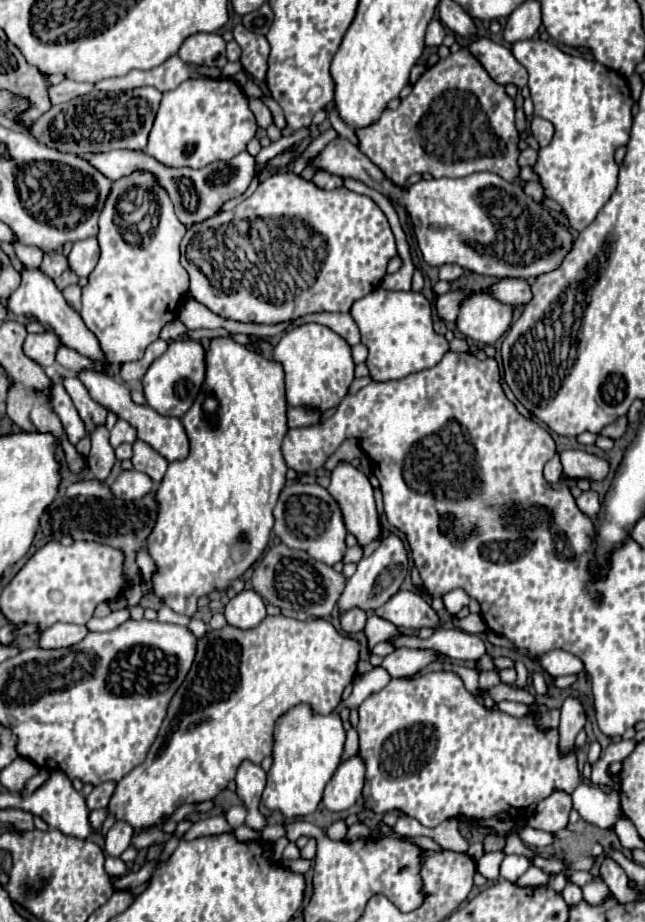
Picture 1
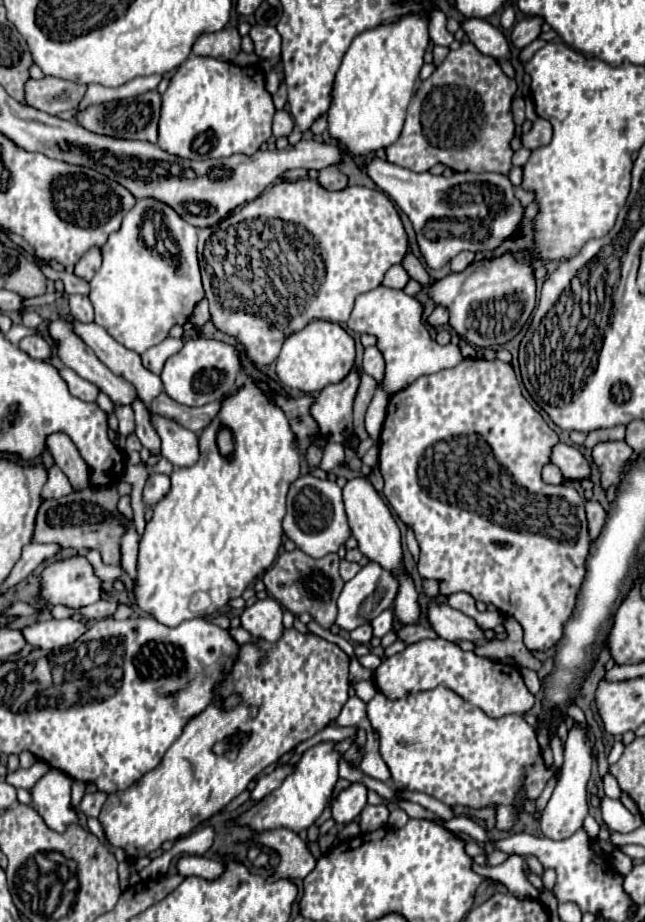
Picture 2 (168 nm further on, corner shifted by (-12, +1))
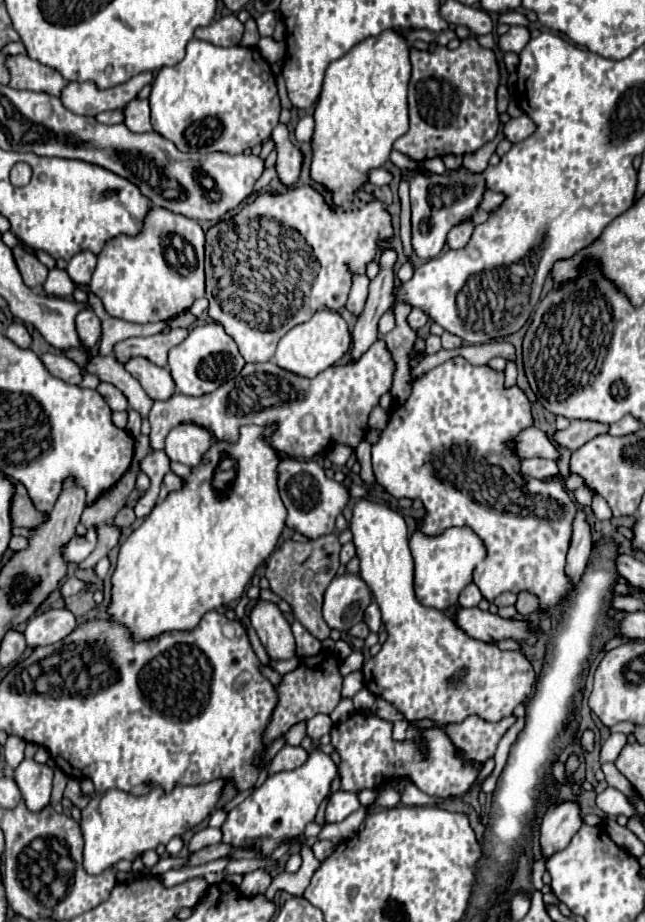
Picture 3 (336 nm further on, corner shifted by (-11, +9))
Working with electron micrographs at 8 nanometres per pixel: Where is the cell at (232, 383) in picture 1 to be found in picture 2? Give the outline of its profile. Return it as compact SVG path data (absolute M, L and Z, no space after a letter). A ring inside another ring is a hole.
M246 379L244 387L222 403L218 417L202 431L198 463L174 469L170 475L170 493L154 507L152 519L146 523L134 579L136 607L152 615L158 623L176 627L184 619L208 617L232 597L240 597L278 555L282 545L282 519L286 515L286 493L290 483L298 477L300 453L294 449L294 433L288 417L266 399L266 395L254 385L254 379ZM222 429L232 433L234 449L230 455L222 455L216 443Z

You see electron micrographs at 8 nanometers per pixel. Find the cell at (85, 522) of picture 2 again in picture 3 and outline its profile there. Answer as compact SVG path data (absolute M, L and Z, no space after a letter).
M15 483L17 493L13 497L13 505L11 505L11 521L15 527L23 527L23 529L33 529L37 525L41 525L41 521L47 521L49 515L41 513L33 501L29 501L29 493L21 483Z

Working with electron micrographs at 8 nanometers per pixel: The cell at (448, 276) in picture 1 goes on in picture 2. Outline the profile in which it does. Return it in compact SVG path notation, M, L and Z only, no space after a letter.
M462 251L462 253L458 253L452 261L450 261L450 265L452 265L452 271L462 271L462 269L466 269L466 265L470 265L474 261L474 253L472 251Z

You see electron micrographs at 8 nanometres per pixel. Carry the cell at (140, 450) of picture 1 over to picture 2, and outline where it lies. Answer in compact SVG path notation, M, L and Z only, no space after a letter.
M134 399L132 403L132 409L134 409L134 415L136 415L136 435L138 439L142 441L142 445L146 449L150 449L150 453L158 453L160 451L160 437L150 421L150 411L146 407L144 401L140 399Z

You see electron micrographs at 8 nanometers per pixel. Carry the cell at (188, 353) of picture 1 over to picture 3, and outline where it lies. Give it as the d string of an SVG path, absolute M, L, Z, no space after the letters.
M205 323L205 325L197 325L181 345L169 351L167 365L177 391L183 395L199 397L215 391L221 383L237 377L245 361L237 349L237 343L225 333L225 329L219 323Z

